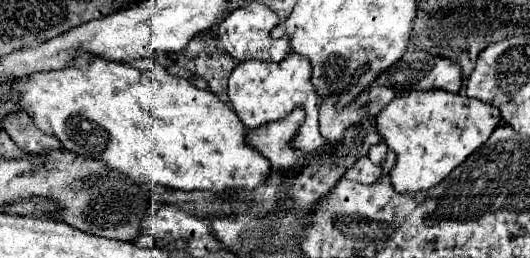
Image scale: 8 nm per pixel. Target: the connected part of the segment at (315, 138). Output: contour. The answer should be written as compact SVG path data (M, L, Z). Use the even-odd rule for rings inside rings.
M291 52L285 60L277 64L265 64L263 60L245 60L245 64L237 64L229 78L229 100L233 110L245 124L245 128L253 130L267 122L285 118L295 106L305 106L307 118L299 126L295 140L291 140L293 148L303 152L313 152L325 146L325 138L319 134L319 108L317 108L317 92L313 92L313 82L309 80L313 68L307 56Z

